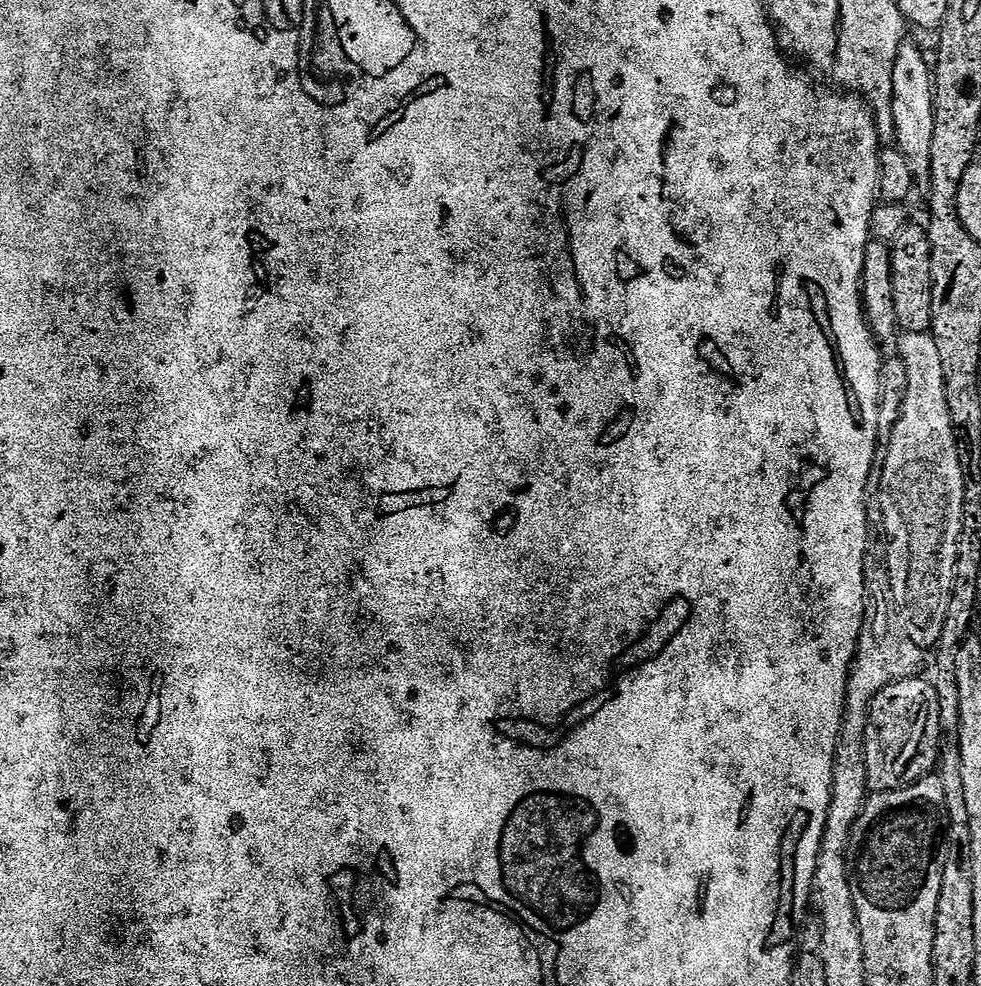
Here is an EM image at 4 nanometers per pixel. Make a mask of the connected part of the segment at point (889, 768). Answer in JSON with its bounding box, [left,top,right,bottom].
[864,678,940,793]

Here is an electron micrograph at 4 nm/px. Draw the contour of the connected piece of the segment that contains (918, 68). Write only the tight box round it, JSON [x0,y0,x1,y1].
[892,40,935,185]

